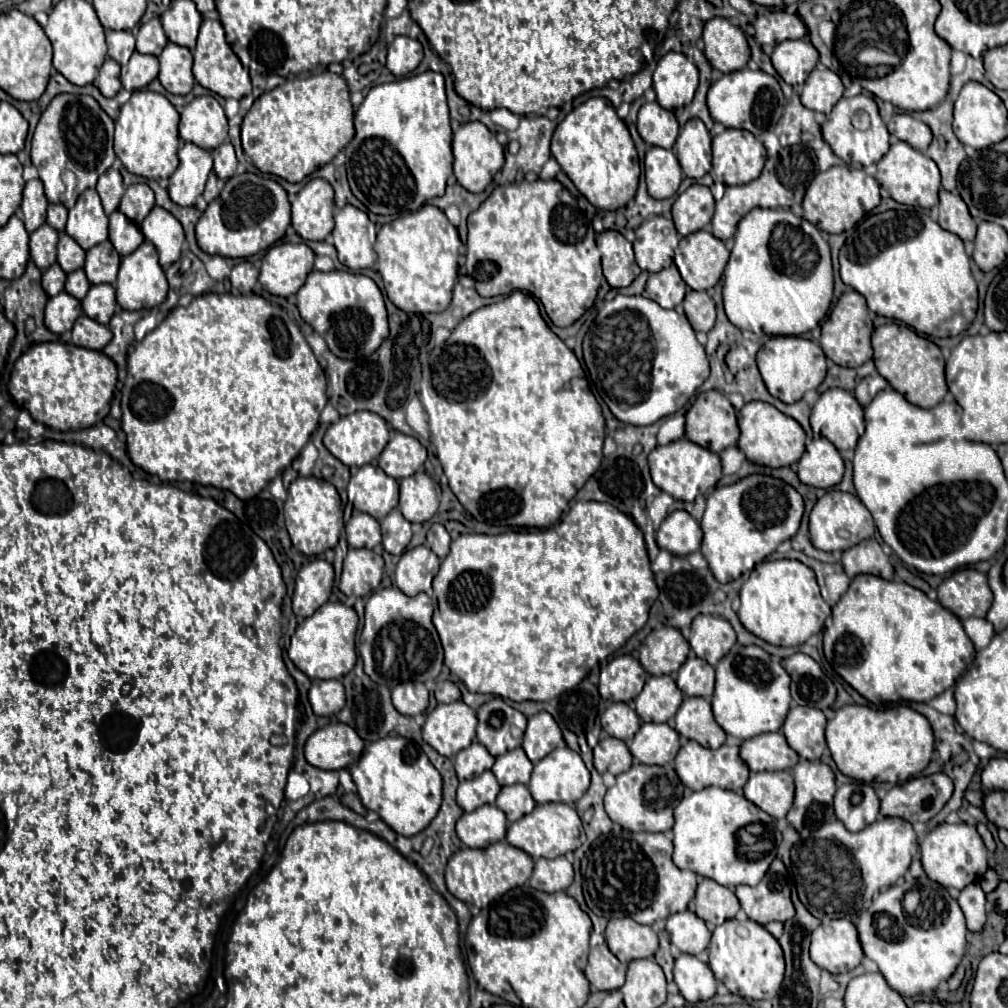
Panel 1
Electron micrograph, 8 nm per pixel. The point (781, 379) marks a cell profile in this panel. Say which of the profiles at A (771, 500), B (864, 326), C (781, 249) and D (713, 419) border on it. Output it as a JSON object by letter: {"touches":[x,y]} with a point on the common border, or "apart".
{"A":"apart","B":{"touches":[822,350]},"C":{"touches":[785,335]},"D":"apart"}

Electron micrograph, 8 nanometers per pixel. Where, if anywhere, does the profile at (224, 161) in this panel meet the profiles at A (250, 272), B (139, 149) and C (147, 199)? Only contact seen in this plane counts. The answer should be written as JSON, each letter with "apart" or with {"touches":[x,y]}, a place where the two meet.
{"A":"apart","B":"apart","C":"apart"}

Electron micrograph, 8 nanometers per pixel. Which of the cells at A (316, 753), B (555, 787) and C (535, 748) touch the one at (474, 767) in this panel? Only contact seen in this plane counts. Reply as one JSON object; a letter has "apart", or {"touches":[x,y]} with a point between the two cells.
{"A":"apart","B":"apart","C":"apart"}

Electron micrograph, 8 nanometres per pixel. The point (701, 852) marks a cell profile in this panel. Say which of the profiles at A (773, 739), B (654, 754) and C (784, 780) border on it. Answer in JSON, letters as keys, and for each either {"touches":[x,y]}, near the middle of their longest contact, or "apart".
{"A":"apart","B":"apart","C":{"touches":[758,807]}}

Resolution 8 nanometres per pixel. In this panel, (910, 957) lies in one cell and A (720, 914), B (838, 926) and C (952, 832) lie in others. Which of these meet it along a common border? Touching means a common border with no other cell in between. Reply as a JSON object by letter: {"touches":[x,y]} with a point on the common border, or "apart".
{"A":"apart","B":{"touches":[858,939]},"C":{"touches":[935,881]}}

